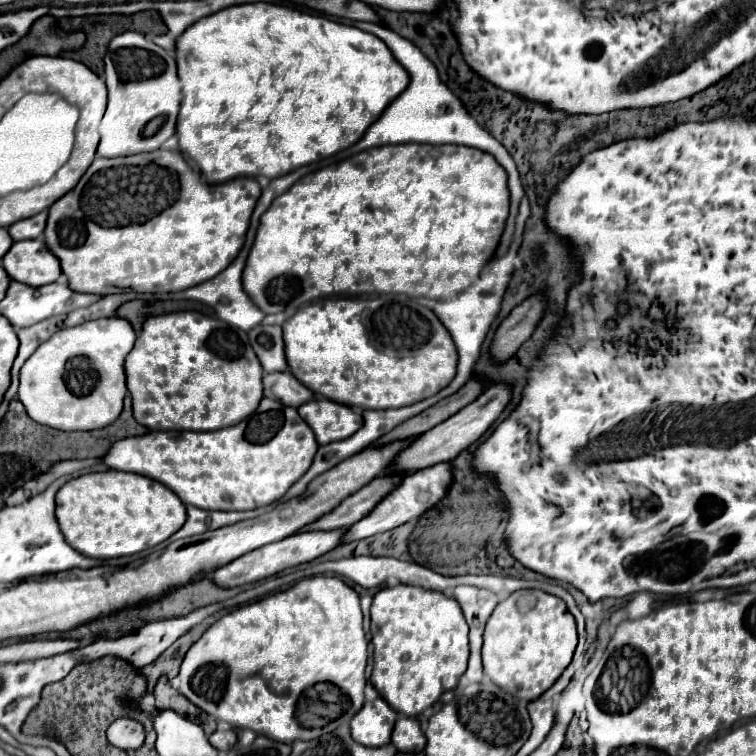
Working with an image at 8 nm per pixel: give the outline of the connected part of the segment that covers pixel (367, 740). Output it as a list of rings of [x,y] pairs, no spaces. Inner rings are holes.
[[[375,698],[373,702],[365,702],[351,720],[351,736],[369,748],[387,746],[391,742],[395,720],[397,712],[383,698]]]

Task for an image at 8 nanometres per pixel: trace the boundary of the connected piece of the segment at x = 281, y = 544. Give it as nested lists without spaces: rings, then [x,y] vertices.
[[[337,528],[335,532],[311,530],[311,532],[299,532],[299,534],[287,536],[287,538],[279,540],[279,542],[267,544],[267,546],[263,546],[263,548],[257,548],[257,550],[251,550],[251,552],[243,554],[243,556],[239,556],[237,560],[233,560],[231,564],[225,564],[223,568],[217,568],[217,570],[213,572],[213,580],[215,580],[219,586],[223,586],[223,588],[233,588],[233,586],[241,586],[241,584],[247,584],[247,582],[255,582],[255,580],[273,576],[273,574],[277,574],[277,572],[283,572],[285,568],[291,568],[291,566],[297,566],[297,564],[315,560],[315,558],[323,556],[325,552],[337,548],[339,544],[343,544],[345,534],[347,534],[345,528]]]

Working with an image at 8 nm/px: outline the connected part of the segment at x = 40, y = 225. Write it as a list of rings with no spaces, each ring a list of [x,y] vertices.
[[[47,210],[27,218],[27,220],[19,220],[15,224],[9,226],[9,234],[11,238],[17,240],[29,240],[29,238],[41,238],[43,230],[45,230],[45,222],[47,222]]]

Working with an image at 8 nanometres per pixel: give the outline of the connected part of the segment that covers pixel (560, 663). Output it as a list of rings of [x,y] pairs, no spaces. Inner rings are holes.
[[[539,589],[513,592],[503,600],[491,620],[487,620],[483,636],[483,670],[491,682],[515,698],[537,700],[571,662],[577,646],[577,624],[565,602]]]

